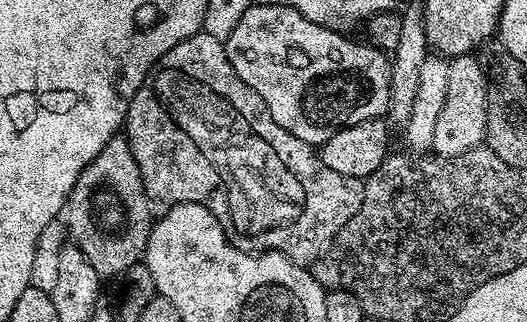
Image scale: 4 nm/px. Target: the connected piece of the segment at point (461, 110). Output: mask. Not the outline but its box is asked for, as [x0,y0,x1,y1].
[432,54,487,158]

